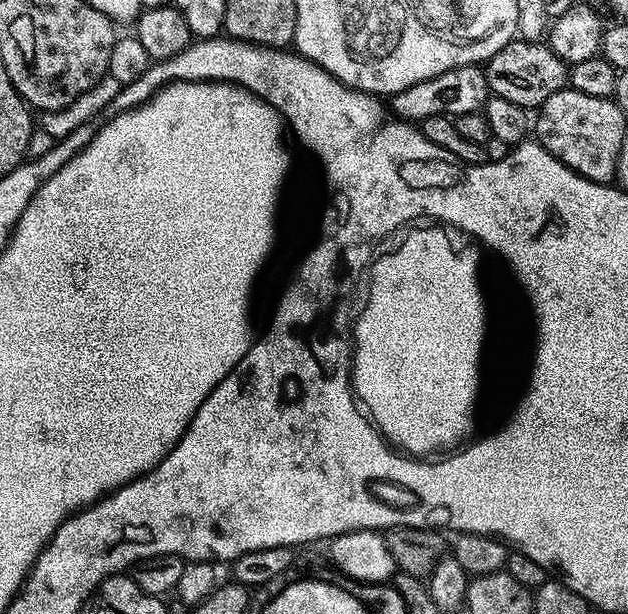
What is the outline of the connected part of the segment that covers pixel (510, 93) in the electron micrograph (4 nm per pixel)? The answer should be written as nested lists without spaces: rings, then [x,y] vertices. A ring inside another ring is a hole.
[[[514,39],[483,65],[492,96],[502,97],[522,107],[540,107],[567,85],[567,66],[549,49],[548,44]]]

